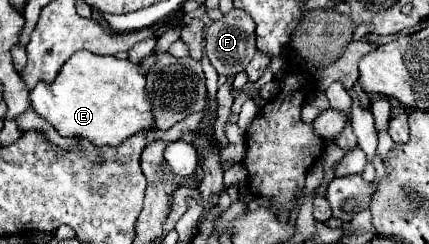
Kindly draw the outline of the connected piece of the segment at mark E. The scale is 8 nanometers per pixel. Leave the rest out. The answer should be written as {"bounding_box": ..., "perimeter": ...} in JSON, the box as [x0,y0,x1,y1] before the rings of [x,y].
{"bounding_box":[30,51,154,147],"perimeter":[[[76,51],[76,55],[72,55],[64,63],[64,67],[60,69],[60,73],[56,75],[56,79],[52,83],[38,83],[30,91],[30,105],[42,119],[48,119],[48,123],[62,137],[86,137],[98,147],[120,145],[126,137],[130,137],[142,129],[154,127],[152,105],[146,97],[144,85],[146,85],[146,79],[138,73],[138,67],[132,65],[130,61],[122,61],[112,55],[102,57],[102,55],[94,55],[90,51]]]}

